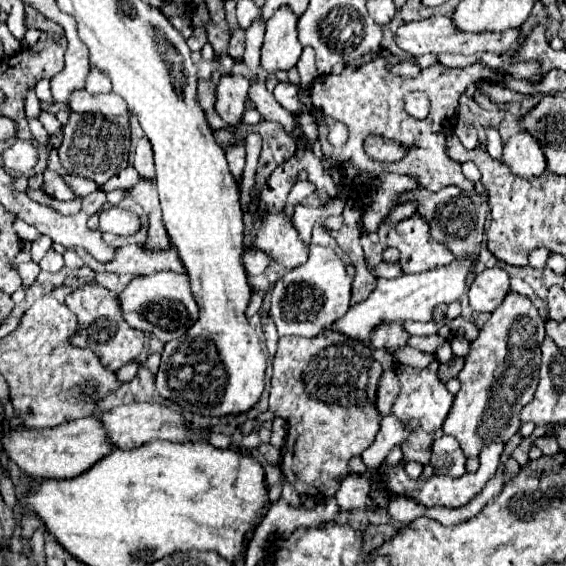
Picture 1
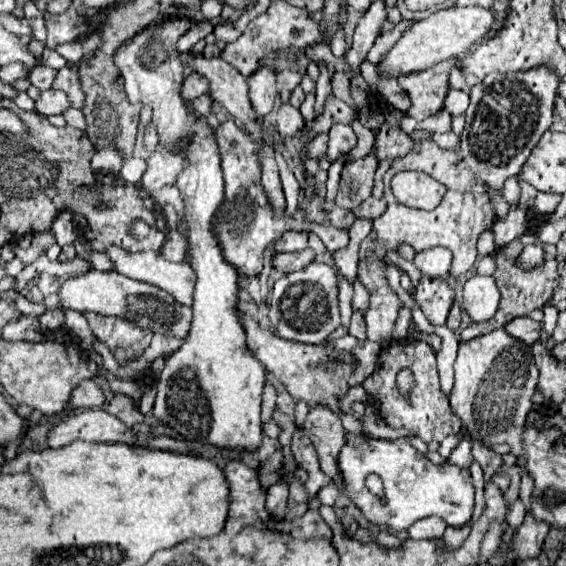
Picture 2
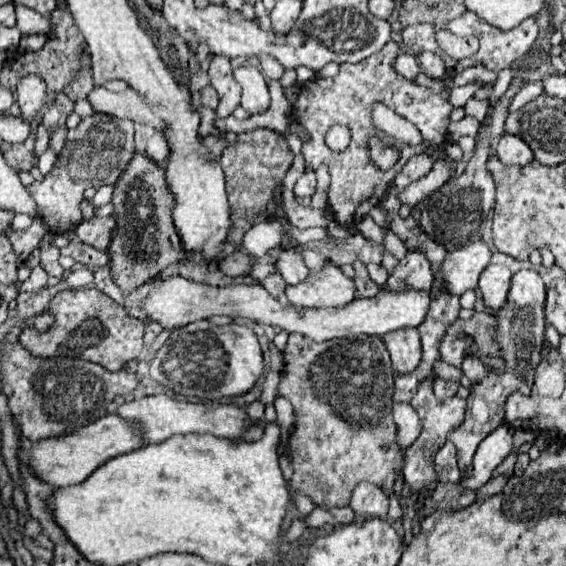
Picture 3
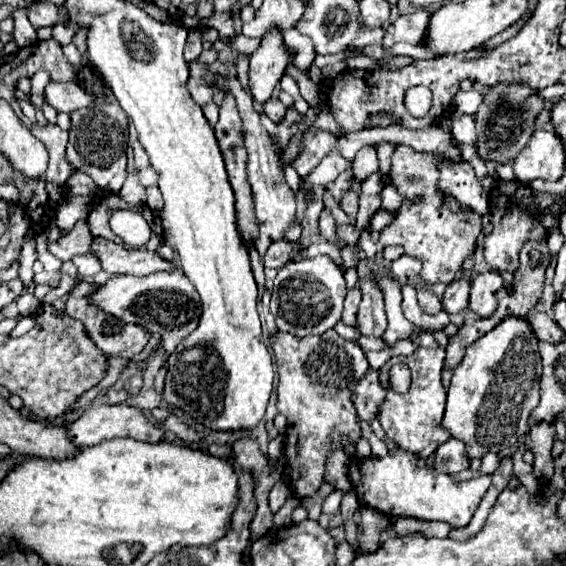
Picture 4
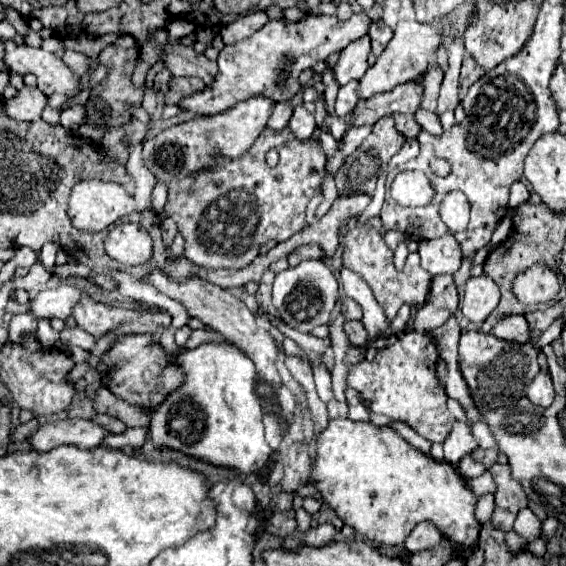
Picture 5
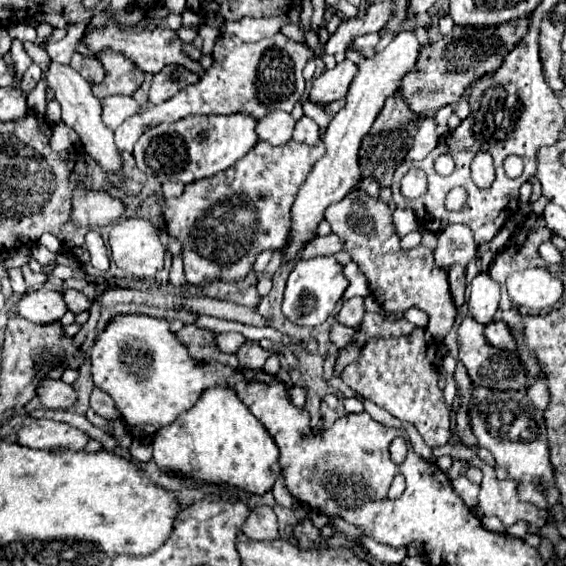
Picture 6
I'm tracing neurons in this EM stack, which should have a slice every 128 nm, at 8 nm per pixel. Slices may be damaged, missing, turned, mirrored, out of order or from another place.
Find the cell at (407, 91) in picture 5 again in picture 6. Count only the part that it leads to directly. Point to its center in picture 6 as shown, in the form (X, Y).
(443, 74)

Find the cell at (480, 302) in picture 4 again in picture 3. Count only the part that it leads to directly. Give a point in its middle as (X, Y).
(495, 284)

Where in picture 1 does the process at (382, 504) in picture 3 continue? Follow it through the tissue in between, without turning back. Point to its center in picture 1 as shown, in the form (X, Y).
(354, 495)

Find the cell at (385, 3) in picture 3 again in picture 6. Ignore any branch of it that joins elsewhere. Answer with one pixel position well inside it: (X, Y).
(334, 85)

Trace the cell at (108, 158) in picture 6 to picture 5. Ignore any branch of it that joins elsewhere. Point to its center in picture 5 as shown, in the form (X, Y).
(52, 77)

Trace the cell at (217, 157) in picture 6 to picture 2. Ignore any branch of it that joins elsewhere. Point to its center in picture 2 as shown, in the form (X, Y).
(262, 86)

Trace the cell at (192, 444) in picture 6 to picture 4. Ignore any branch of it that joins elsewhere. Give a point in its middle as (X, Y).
(225, 373)

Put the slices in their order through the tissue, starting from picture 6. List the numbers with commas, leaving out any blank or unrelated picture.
6, 5, 2, 4, 1, 3

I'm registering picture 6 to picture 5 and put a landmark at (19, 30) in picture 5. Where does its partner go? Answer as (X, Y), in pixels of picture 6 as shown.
(17, 27)

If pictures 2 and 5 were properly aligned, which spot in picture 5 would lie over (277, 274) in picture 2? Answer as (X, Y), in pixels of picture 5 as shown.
(276, 272)

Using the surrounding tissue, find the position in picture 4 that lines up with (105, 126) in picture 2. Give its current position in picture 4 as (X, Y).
(99, 128)

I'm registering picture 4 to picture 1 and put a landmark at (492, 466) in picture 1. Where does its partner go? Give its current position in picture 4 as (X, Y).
(492, 470)

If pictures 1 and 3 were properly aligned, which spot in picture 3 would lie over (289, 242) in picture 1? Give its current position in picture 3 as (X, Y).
(288, 244)

